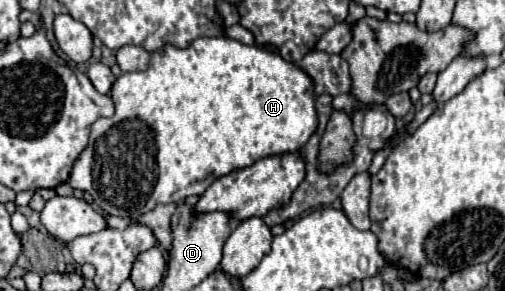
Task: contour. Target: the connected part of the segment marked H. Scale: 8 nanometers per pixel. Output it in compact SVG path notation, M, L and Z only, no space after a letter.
M228 36L196 38L184 50L170 44L156 50L148 70L124 72L116 78L110 98L116 112L92 124L88 146L72 166L72 188L88 192L104 214L132 220L158 204L178 204L186 196L200 196L216 178L260 158L298 152L318 122L310 76L280 54L246 46Z

